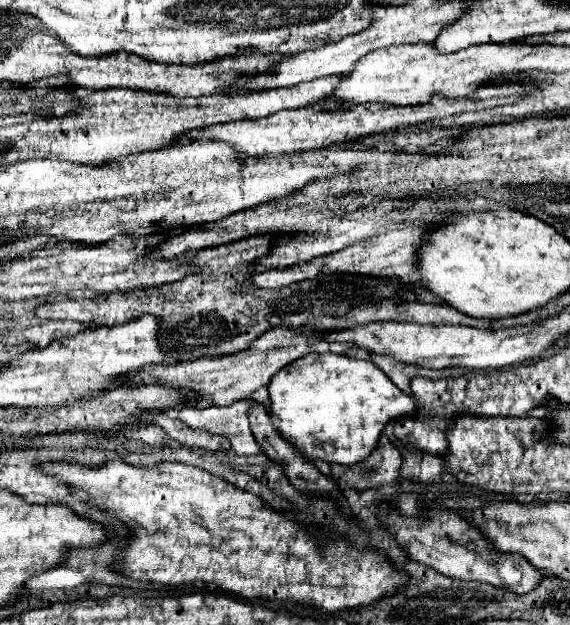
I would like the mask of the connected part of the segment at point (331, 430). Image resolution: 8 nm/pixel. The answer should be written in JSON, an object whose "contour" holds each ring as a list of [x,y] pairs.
{"contour":[[[309,354],[303,356],[289,366],[285,366],[277,376],[271,378],[269,384],[271,396],[271,412],[281,418],[279,434],[295,446],[305,450],[309,460],[325,460],[337,464],[355,464],[363,462],[379,442],[383,428],[391,420],[399,420],[405,416],[413,416],[417,404],[411,396],[399,390],[387,374],[377,368],[371,360],[355,360],[339,354]]]}

